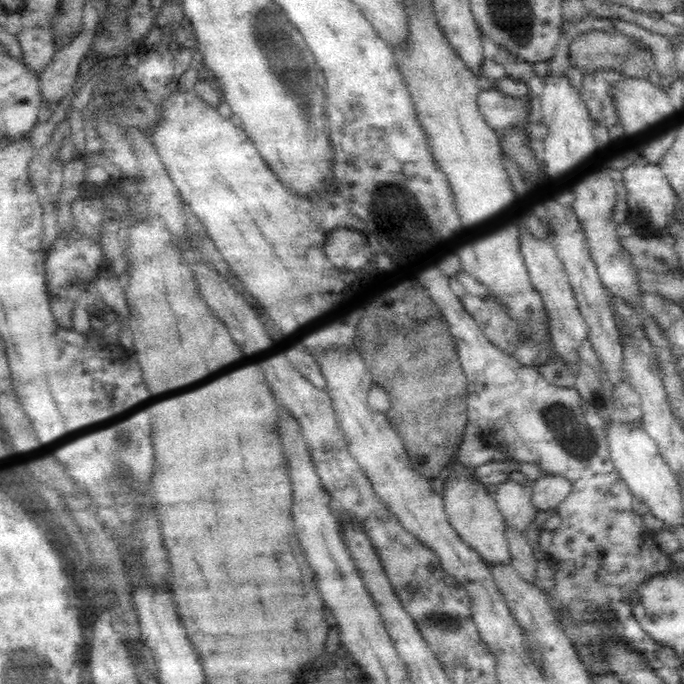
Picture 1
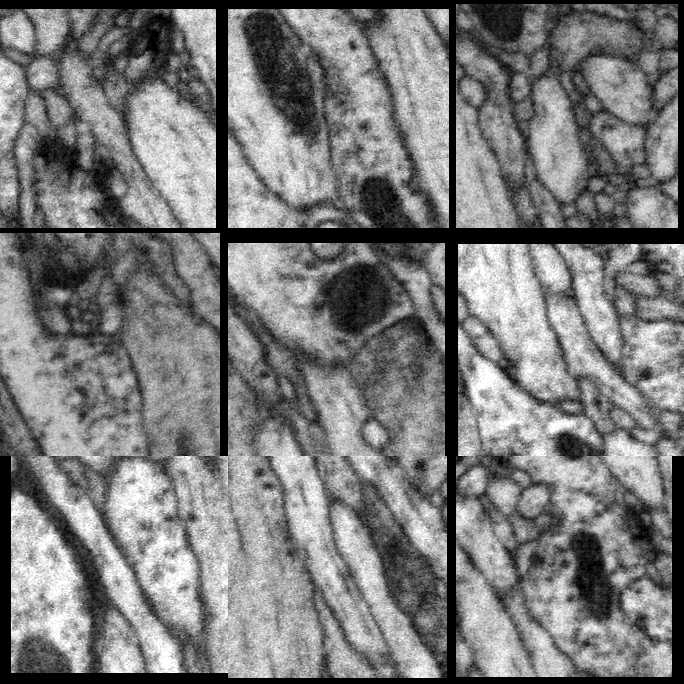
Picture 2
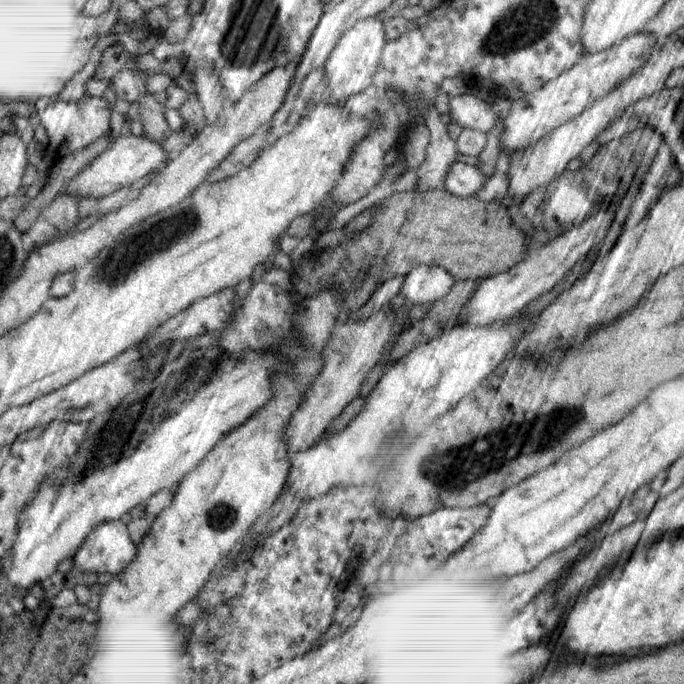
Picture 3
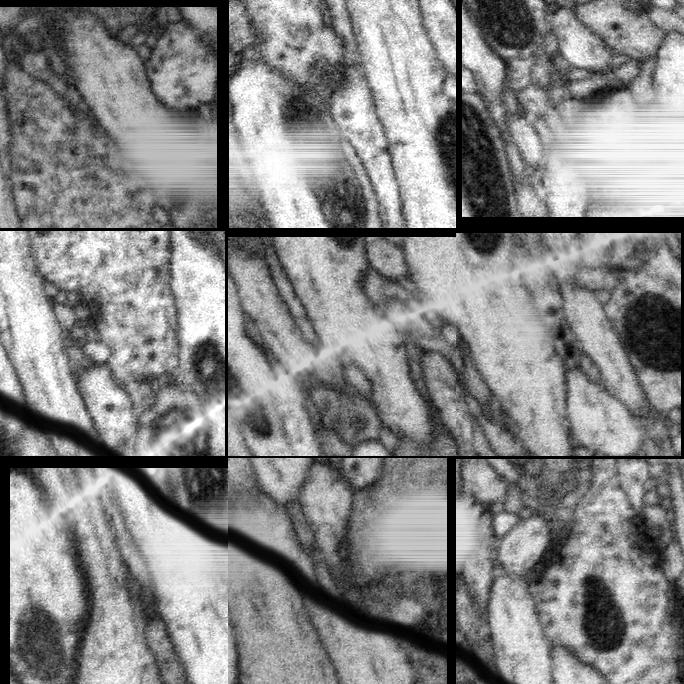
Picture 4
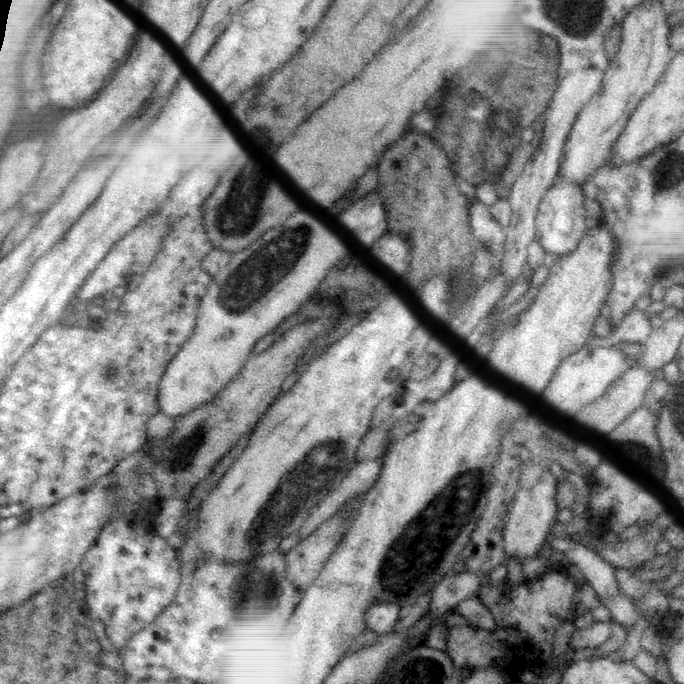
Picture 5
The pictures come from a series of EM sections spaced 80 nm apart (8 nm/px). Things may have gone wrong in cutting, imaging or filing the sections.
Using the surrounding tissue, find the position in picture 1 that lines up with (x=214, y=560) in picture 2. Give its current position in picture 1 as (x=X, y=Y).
(x=198, y=560)

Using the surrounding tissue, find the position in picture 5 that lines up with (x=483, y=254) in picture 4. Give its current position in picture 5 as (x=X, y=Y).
(x=473, y=469)

